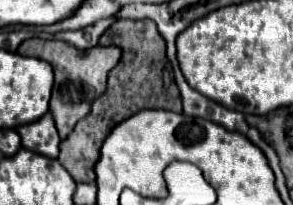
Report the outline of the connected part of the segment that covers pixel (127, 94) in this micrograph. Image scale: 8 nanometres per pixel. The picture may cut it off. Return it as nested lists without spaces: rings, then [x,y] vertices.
[[[117,20],[115,26],[107,30],[107,34],[109,40],[113,40],[113,44],[123,50],[123,56],[109,74],[105,94],[93,102],[91,114],[75,126],[75,130],[69,134],[67,140],[61,142],[61,154],[59,154],[59,162],[75,178],[75,182],[85,182],[85,184],[95,182],[95,164],[99,160],[101,146],[107,134],[117,124],[121,124],[123,120],[131,118],[141,110],[163,108],[171,112],[183,112],[179,88],[173,80],[173,68],[169,66],[169,60],[165,56],[165,40],[161,38],[161,34],[157,34],[155,24],[151,20],[139,20],[139,22]]]

